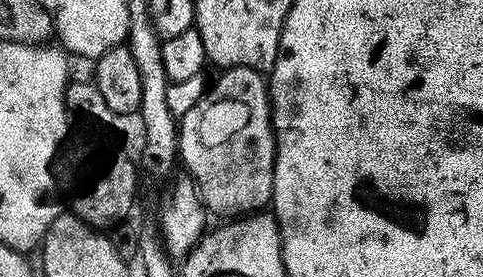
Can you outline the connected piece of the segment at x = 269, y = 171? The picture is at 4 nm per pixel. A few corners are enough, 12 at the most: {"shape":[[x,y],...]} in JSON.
{"shape":[[224,69],[178,119],[212,215],[271,206],[269,82]]}

